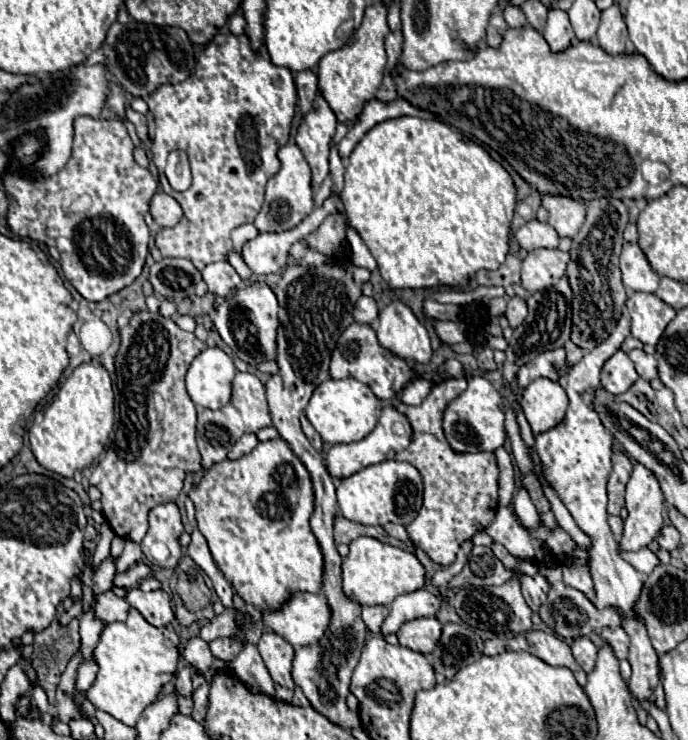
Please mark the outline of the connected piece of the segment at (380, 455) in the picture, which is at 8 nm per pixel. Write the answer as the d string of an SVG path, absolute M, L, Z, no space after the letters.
M384 407L382 409L382 415L378 419L378 425L374 427L374 431L370 435L366 435L364 439L356 441L356 443L340 443L340 445L334 445L328 455L326 455L326 467L330 471L332 477L336 479L344 479L344 477L350 477L352 473L368 467L368 465L374 465L374 463L382 463L386 459L394 459L394 455L402 449L408 447L412 439L412 427L410 427L410 421L406 419L406 415L402 415L396 407Z

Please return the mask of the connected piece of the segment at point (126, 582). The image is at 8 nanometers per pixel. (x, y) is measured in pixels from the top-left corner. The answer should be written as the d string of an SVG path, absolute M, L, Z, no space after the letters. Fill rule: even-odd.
M136 563L134 567L130 567L126 573L122 575L116 575L114 579L114 585L118 587L126 587L126 589L132 589L132 587L138 587L138 583L142 581L142 575L150 575L150 567L146 563Z

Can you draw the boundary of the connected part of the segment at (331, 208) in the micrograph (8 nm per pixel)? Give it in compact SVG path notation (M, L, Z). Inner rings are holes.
M330 195L320 207L316 207L298 227L284 231L284 233L260 233L256 239L248 241L242 247L242 259L256 275L276 273L286 267L290 247L318 229L326 215L340 211L340 197Z

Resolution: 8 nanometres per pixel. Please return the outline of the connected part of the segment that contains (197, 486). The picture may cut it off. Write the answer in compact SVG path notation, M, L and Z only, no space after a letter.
M282 437L258 443L258 447L242 459L214 463L214 467L192 485L188 497L196 507L198 529L206 537L218 569L246 603L268 611L280 607L296 591L320 591L324 559L310 529L310 515L314 511L312 481L304 463L290 451L290 445Z

